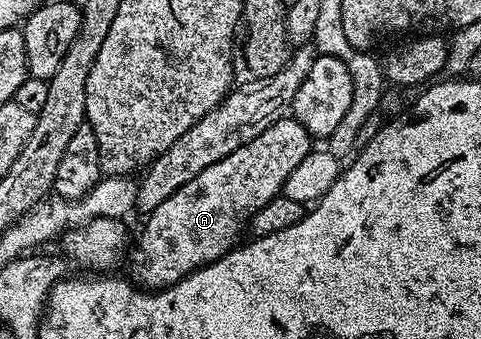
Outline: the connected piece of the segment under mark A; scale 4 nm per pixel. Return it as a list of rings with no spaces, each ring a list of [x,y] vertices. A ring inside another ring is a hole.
[[[284,116],[260,132],[256,140],[248,140],[248,144],[224,156],[224,160],[208,164],[200,176],[192,176],[160,208],[145,215],[146,227],[139,238],[137,235],[128,254],[129,277],[142,288],[165,288],[187,278],[201,266],[220,260],[239,245],[250,217],[260,212],[268,200],[281,195],[288,176],[292,176],[292,168],[311,149],[312,139],[304,124],[292,116]]]

